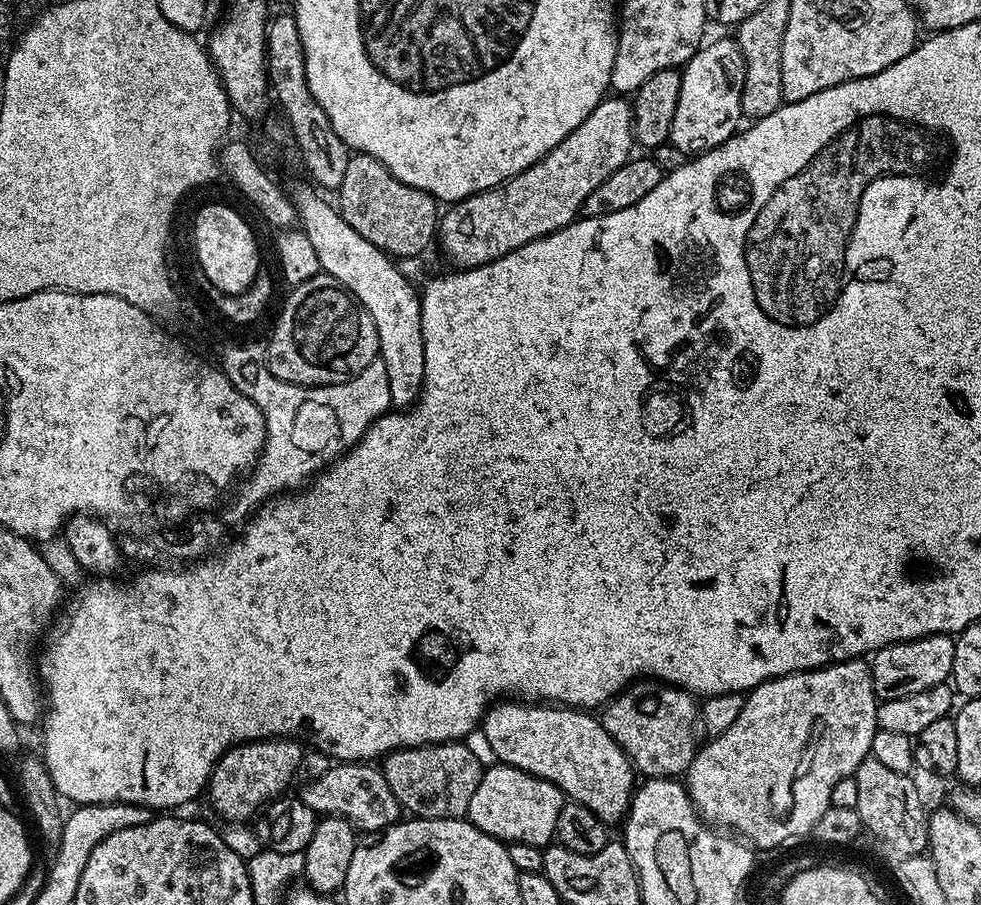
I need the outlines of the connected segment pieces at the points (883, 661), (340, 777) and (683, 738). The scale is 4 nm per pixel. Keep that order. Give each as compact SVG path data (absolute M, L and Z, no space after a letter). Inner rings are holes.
M951 635L923 636L917 640L903 640L897 644L888 644L871 657L872 689L876 692L877 701L906 698L910 694L918 694L922 690L930 690L934 686L945 683L951 677L954 666L955 639Z
M340 762L331 766L320 775L310 779L312 781L301 790L300 796L298 796L299 803L310 806L312 811L317 814L339 814L345 820L349 820L361 833L379 834L383 832L384 829L401 819L402 809L400 803L394 798L383 771L379 767L371 768L372 766L368 762Z
M644 682L637 688L629 687L621 691L607 705L608 713L602 716L604 728L612 735L617 746L619 746L633 769L640 772L644 778L680 778L688 771L688 767L694 762L698 751L696 744L696 724L698 728L698 700L693 693L677 688L674 684L663 682Z

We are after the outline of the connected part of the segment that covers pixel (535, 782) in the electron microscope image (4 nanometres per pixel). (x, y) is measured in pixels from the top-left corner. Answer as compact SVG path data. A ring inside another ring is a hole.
M497 762L481 775L478 790L474 790L474 798L470 798L467 819L498 841L547 846L553 843L558 814L565 802L564 793L550 781Z

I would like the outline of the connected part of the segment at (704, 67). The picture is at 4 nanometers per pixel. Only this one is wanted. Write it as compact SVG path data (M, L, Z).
M735 39L716 40L713 44L707 44L705 43L689 58L680 72L680 97L678 106L674 110L670 142L678 150L689 154L703 154L711 152L713 148L719 148L731 136L737 135L736 123L742 120L740 99L744 89L744 51Z

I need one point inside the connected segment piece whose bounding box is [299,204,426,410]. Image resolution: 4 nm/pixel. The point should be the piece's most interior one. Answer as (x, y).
(356, 265)

